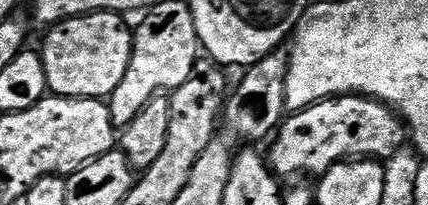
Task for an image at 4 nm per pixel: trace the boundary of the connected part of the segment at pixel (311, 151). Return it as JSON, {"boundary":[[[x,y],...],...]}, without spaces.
{"boundary":[[[341,94],[285,117],[266,161],[277,179],[300,180],[303,174],[322,176],[340,162],[392,158],[404,142],[406,146],[406,123],[391,106],[363,94]]]}

